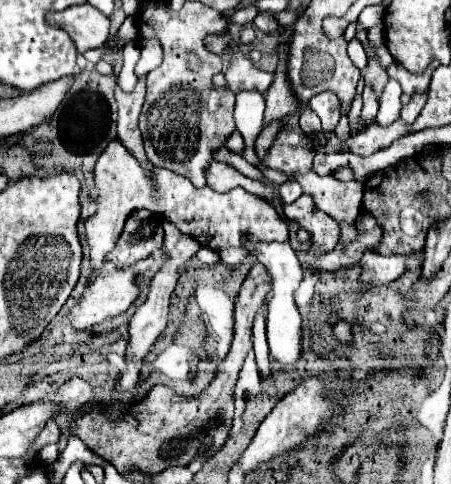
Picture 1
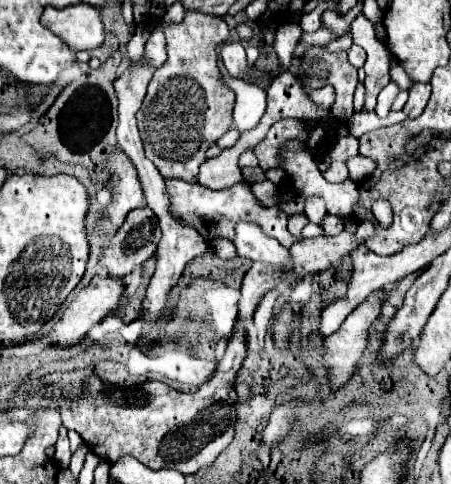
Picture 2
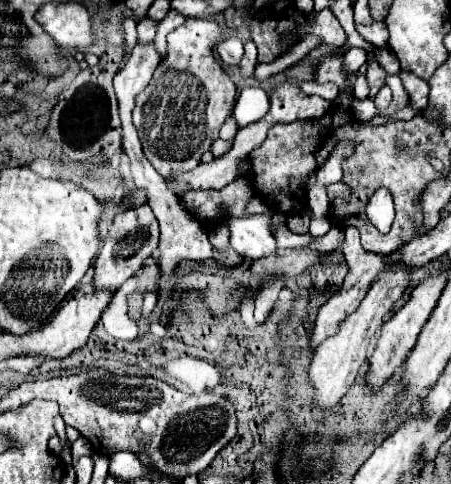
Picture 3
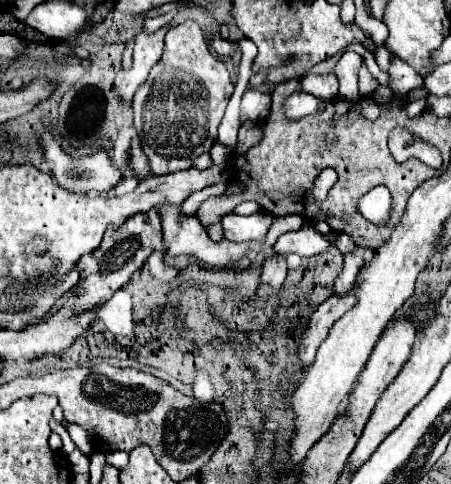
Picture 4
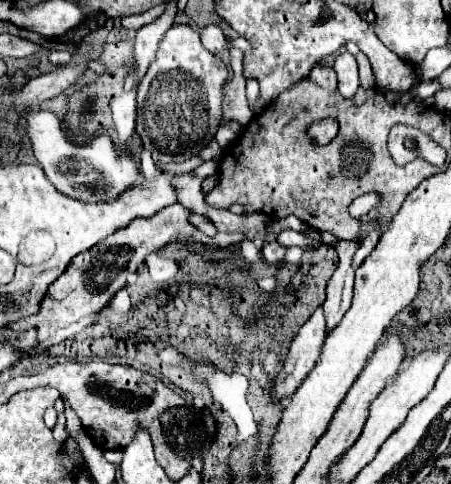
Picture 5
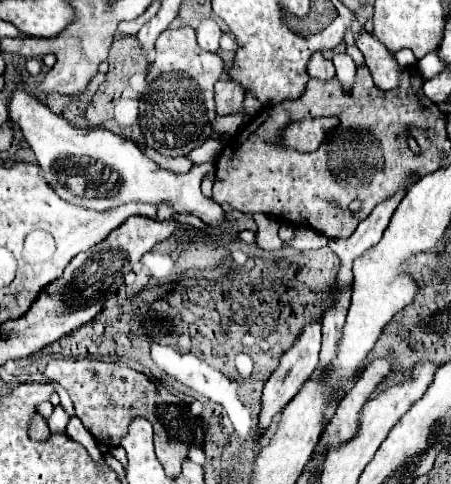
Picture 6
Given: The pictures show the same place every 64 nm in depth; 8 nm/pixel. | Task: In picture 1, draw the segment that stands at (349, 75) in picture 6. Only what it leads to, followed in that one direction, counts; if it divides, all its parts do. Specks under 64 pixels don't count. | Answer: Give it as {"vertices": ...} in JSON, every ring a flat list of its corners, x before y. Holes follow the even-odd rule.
{"vertices":[[352,38,350,40,350,44,348,44,348,56,354,62,354,66,358,66,360,70,366,68,366,62,368,62,366,50,364,50,364,46,362,46,362,42,358,38]]}

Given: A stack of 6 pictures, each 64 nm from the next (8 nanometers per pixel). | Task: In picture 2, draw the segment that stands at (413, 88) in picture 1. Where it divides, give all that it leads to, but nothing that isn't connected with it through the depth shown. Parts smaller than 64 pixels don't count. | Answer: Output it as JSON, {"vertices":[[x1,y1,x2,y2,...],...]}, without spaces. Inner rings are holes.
{"vertices":[[394,64,390,68,390,78,400,86,400,90,410,90,412,88,412,78,408,78,408,74,404,72,404,68,400,64]]}

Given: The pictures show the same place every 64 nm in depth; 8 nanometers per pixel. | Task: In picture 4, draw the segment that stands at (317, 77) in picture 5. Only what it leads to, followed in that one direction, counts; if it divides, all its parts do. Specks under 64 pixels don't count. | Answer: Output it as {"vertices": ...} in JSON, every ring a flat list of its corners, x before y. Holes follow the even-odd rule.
{"vertices":[[306,74,300,78,300,84,304,92,320,96,322,100,338,98,338,80,332,74]]}

